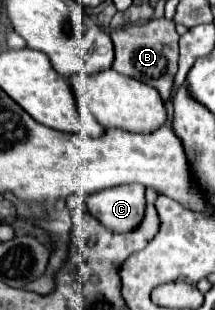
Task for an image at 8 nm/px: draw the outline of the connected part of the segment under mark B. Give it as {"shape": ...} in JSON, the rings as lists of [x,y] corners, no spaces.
{"shape":[[[153,19],[145,25],[111,31],[111,39],[115,45],[113,69],[121,75],[133,77],[141,83],[155,87],[161,93],[161,99],[169,101],[177,73],[177,61],[179,61],[179,45],[177,45],[179,35],[175,31],[175,23],[167,19]]]}

